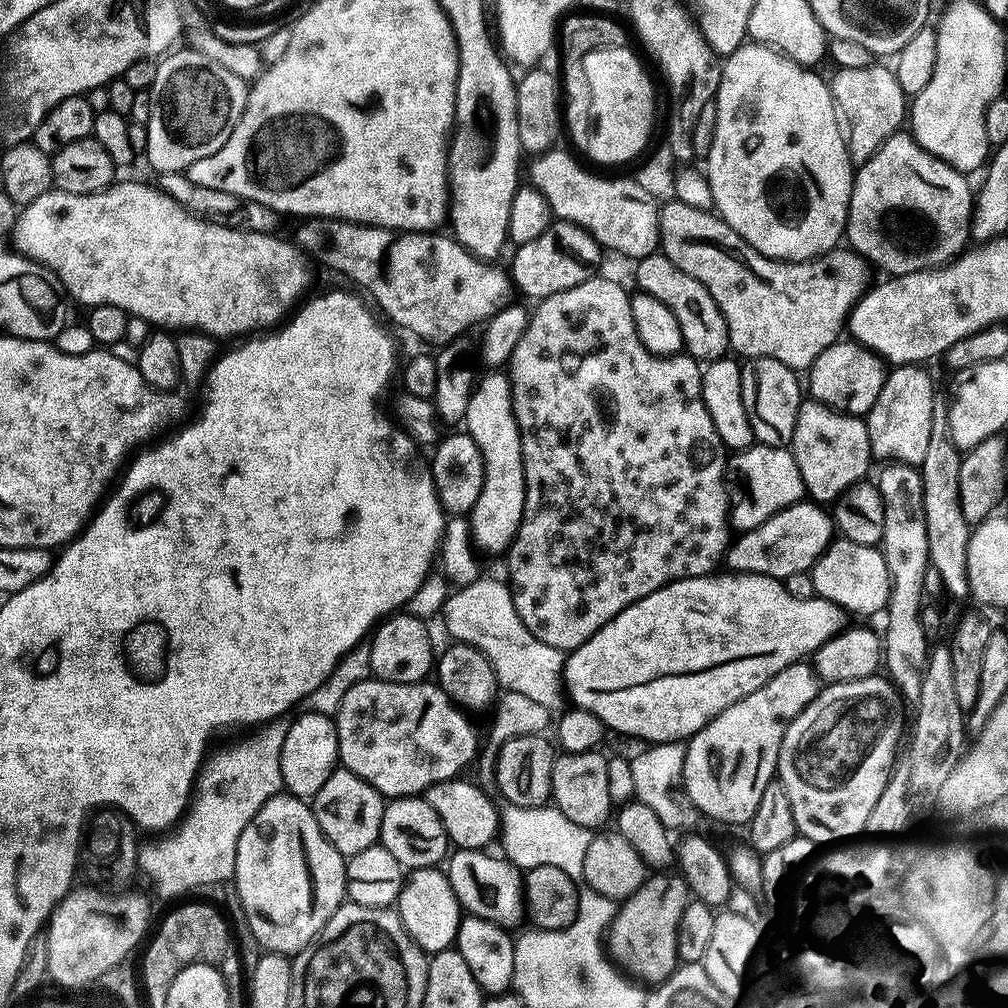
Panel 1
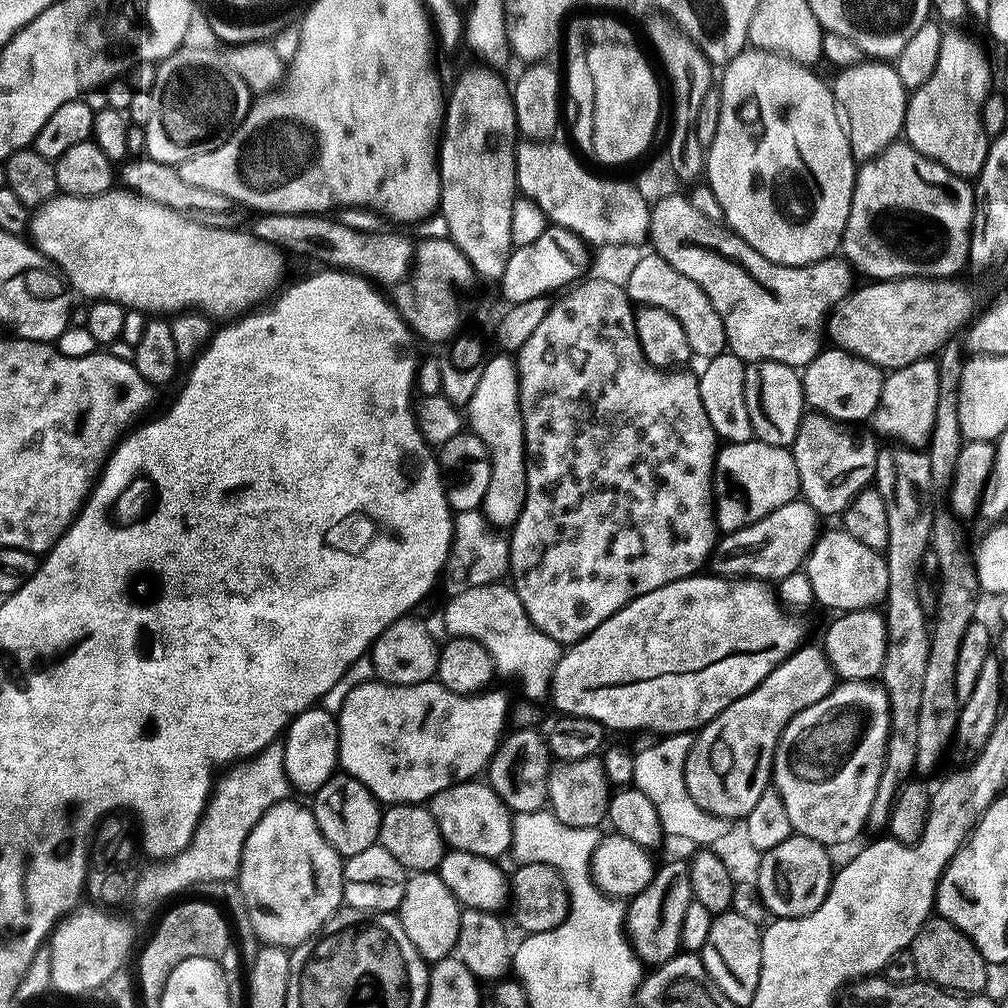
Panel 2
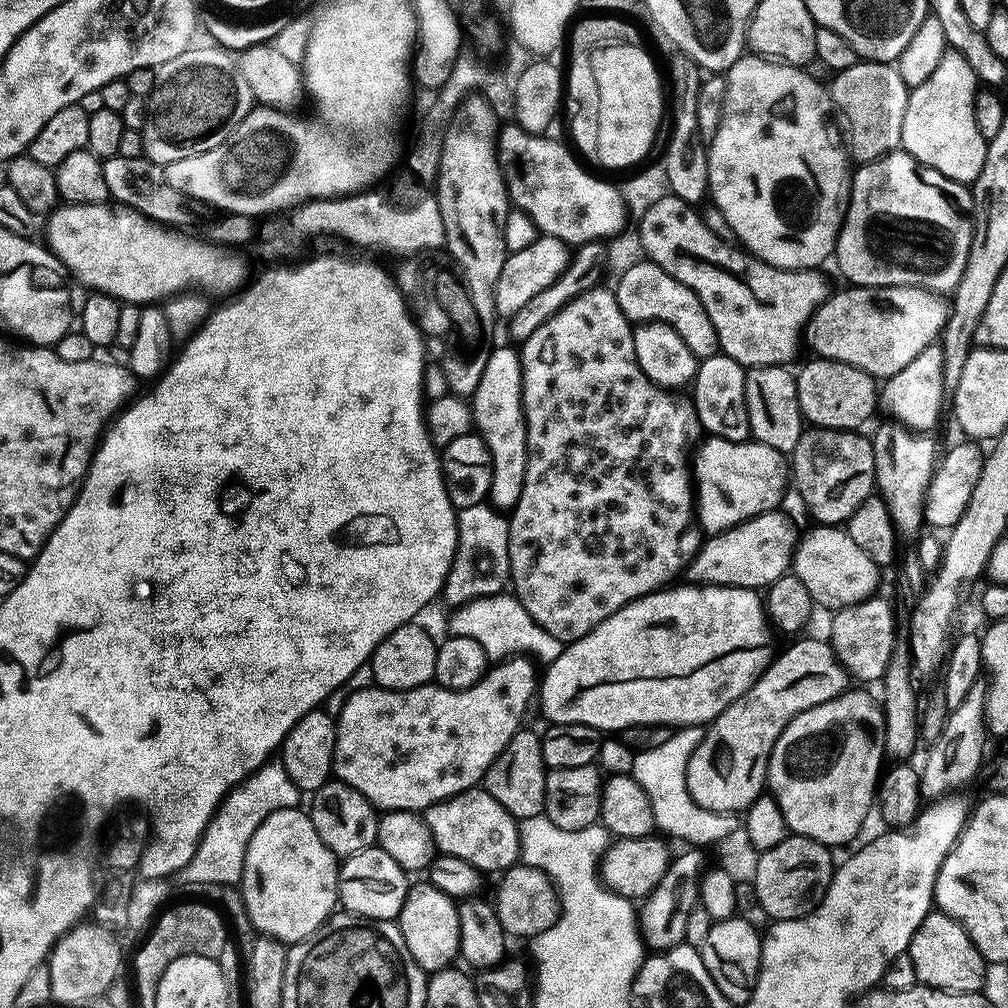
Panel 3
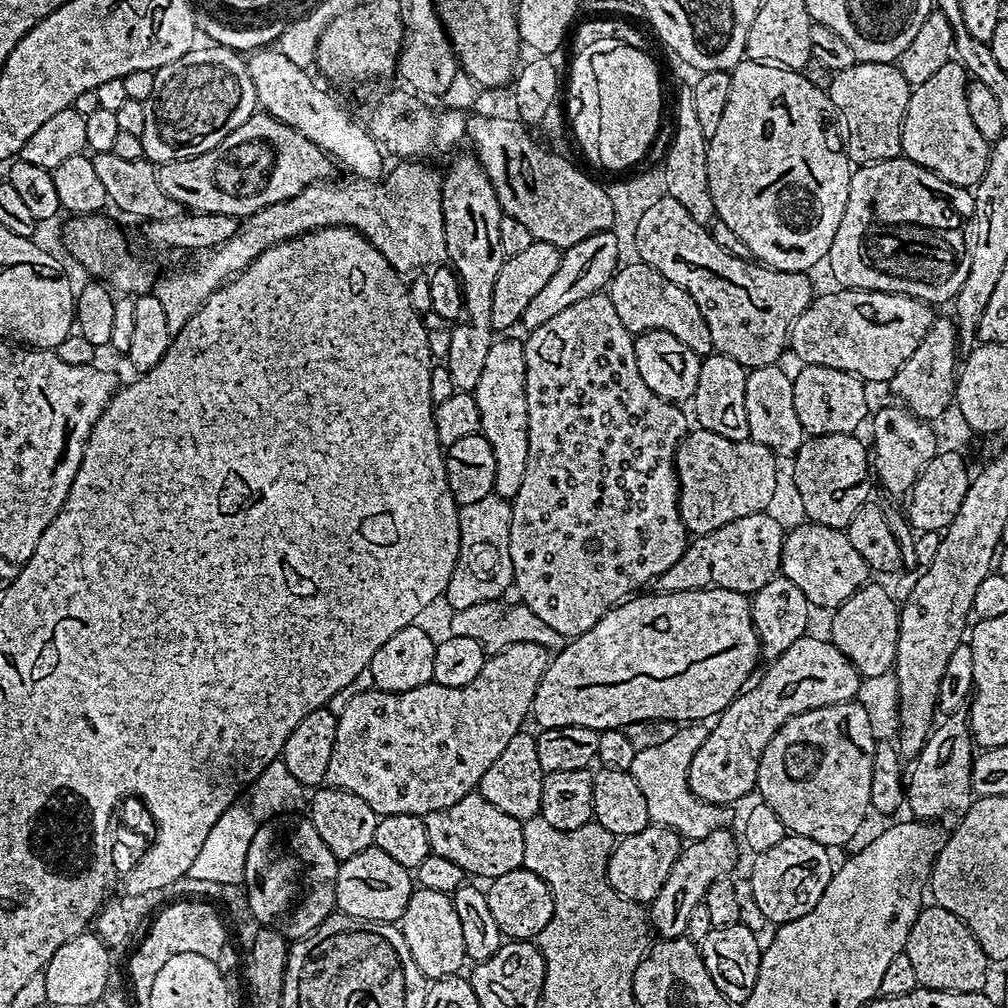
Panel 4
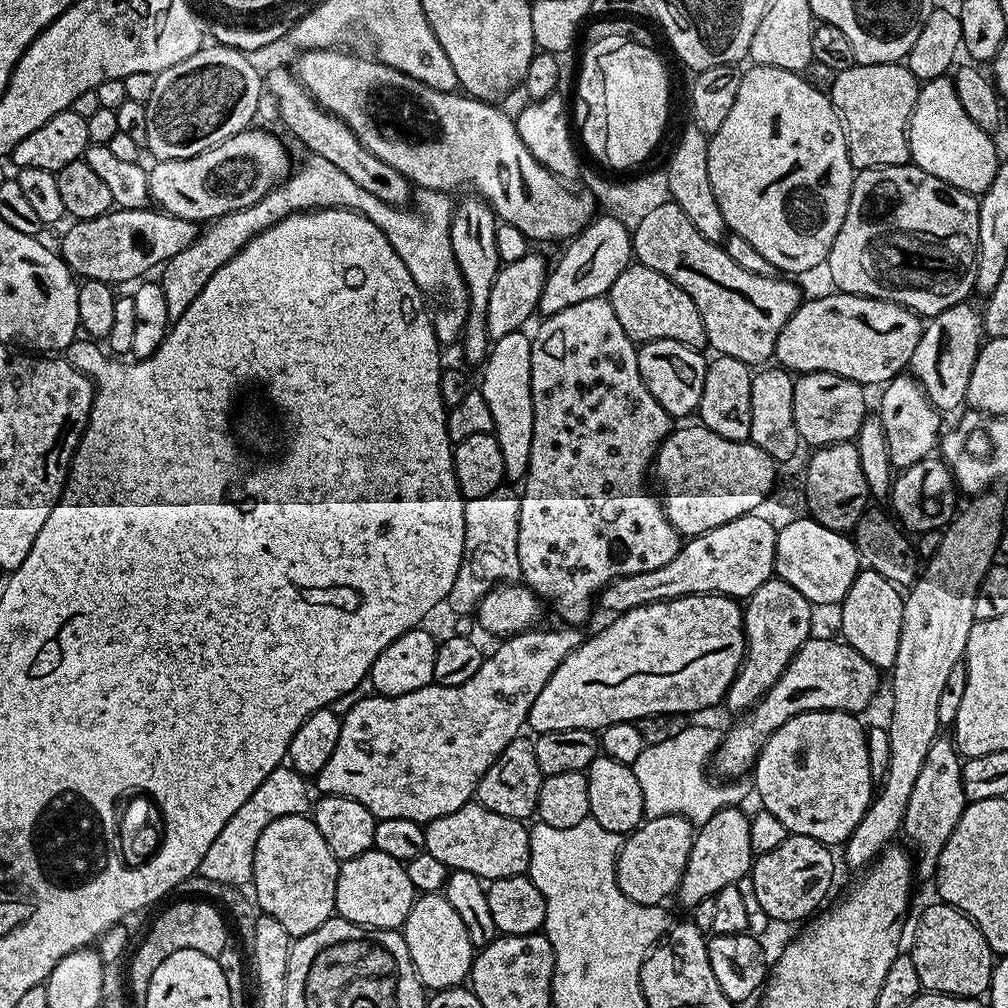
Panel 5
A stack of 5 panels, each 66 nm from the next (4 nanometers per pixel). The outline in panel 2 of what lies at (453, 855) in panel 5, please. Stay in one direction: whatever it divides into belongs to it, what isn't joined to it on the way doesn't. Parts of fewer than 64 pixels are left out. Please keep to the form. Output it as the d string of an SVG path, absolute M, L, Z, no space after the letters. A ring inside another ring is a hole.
M476 778L453 782L449 788L432 796L430 809L441 838L449 849L500 858L503 852L507 853L512 847L512 816L498 794L487 783L480 782Z

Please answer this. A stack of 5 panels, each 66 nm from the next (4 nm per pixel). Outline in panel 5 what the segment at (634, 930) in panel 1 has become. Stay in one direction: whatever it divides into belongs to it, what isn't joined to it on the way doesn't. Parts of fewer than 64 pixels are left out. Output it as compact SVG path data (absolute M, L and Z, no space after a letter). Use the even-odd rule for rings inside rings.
M729 806L718 810L718 814L714 814L714 818L710 818L705 824L699 825L698 831L693 835L690 858L686 862L686 870L682 874L678 889L678 897L680 896L681 902L685 904L685 909L691 910L696 907L698 902L713 899L716 893L722 891L726 886L740 884L751 873L754 859L750 846L751 819L749 813L744 813L744 810L740 806Z

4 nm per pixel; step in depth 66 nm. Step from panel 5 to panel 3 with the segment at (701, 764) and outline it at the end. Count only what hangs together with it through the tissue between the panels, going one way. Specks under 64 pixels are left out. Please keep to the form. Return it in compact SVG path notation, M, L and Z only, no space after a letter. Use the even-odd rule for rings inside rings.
M693 726L690 728L675 729L661 744L656 744L653 748L648 748L645 752L642 750L636 752L634 758L634 766L630 775L636 779L638 786L642 786L642 790L646 794L646 798L650 798L650 810L654 810L654 822L657 829L665 837L673 836L676 840L685 840L685 845L700 846L696 844L711 844L717 846L722 842L728 834L738 830L742 826L742 820L739 815L729 814L727 812L711 812L702 806L698 806L698 802L694 802L694 798L688 793L688 783L686 782L686 770L690 758L694 754L694 750L698 746L702 735L699 727Z

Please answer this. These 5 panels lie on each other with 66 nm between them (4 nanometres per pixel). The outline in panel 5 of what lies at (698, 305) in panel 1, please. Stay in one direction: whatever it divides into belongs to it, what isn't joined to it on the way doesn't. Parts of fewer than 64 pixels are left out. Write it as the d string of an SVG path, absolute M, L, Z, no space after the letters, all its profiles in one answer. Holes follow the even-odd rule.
M633 262L626 270L622 270L622 274L618 274L618 282L614 282L610 299L614 306L614 314L618 314L618 322L622 322L622 330L626 330L633 342L677 340L683 344L695 345L696 340L705 339L702 314L698 314L698 306L694 306L690 294L686 294L686 290L670 282L670 278L666 278L658 270L650 270L645 264Z

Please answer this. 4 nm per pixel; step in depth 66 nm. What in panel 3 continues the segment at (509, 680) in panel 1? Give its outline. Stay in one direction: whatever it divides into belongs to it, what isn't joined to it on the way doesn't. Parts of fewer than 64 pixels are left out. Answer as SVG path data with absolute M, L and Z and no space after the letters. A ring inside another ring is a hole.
M495 594L493 596L482 596L477 600L466 601L455 609L456 612L448 620L448 632L453 636L461 636L462 638L474 638L474 642L478 642L482 646L482 650L486 650L489 661L504 662L513 657L531 658L538 662L541 660L544 666L552 664L560 657L562 645L558 638L554 638L554 634L546 634L546 630L542 630L542 626L538 626L534 622L534 618L530 618L530 614L522 606L522 602L516 599L512 594Z

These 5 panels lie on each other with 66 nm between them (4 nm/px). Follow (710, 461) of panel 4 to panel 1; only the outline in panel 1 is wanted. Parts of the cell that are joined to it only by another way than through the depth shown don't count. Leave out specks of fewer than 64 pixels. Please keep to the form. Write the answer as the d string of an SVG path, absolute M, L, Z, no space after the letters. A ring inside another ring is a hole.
M753 443L752 447L737 451L736 456L726 464L726 487L730 505L730 524L737 533L749 532L751 528L762 526L774 514L786 510L792 504L799 504L805 499L806 493L802 474L798 474L798 462L794 462L788 448L771 448L765 444Z

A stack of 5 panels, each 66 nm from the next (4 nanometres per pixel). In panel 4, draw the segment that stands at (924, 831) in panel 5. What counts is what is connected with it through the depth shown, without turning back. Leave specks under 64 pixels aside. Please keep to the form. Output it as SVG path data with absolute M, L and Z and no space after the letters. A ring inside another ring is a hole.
M959 711L945 715L943 719L929 732L928 741L914 758L916 765L912 768L912 777L909 775L906 780L907 811L913 812L920 822L936 822L947 812L959 813L974 799L970 782L974 741L969 717Z

